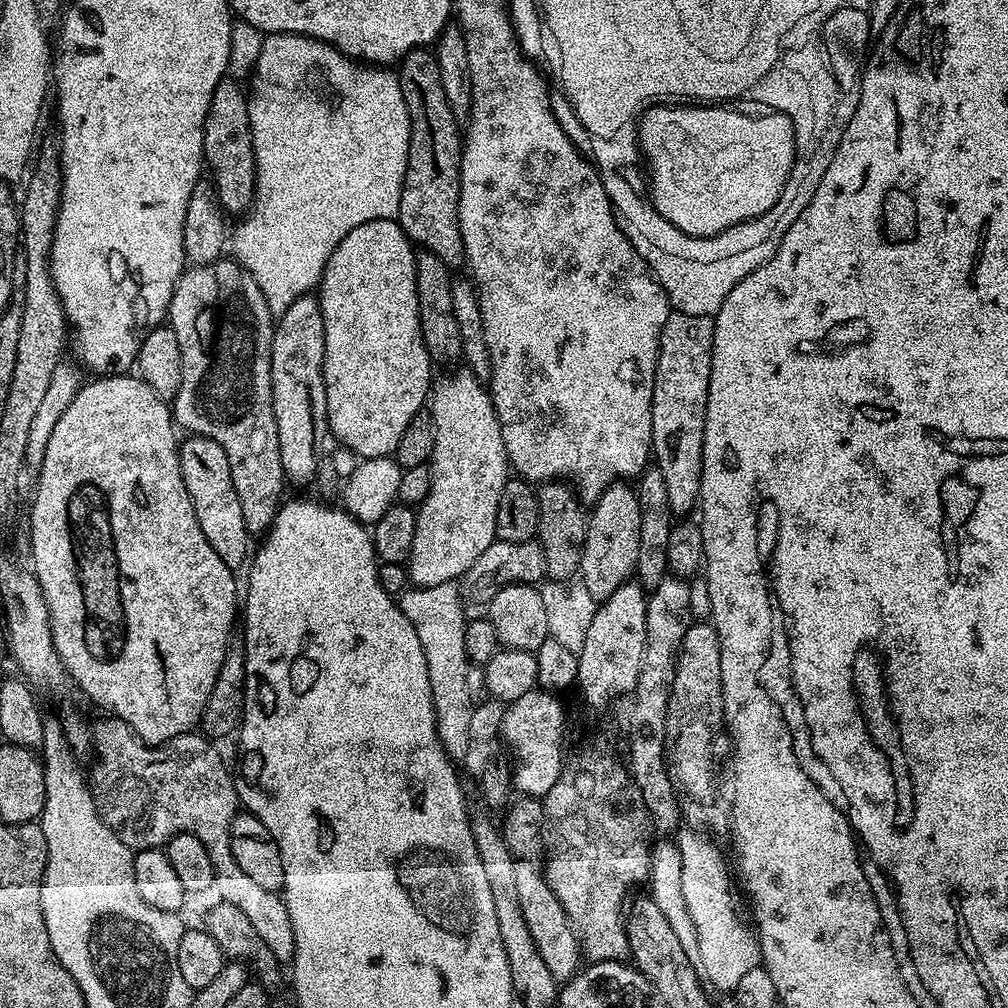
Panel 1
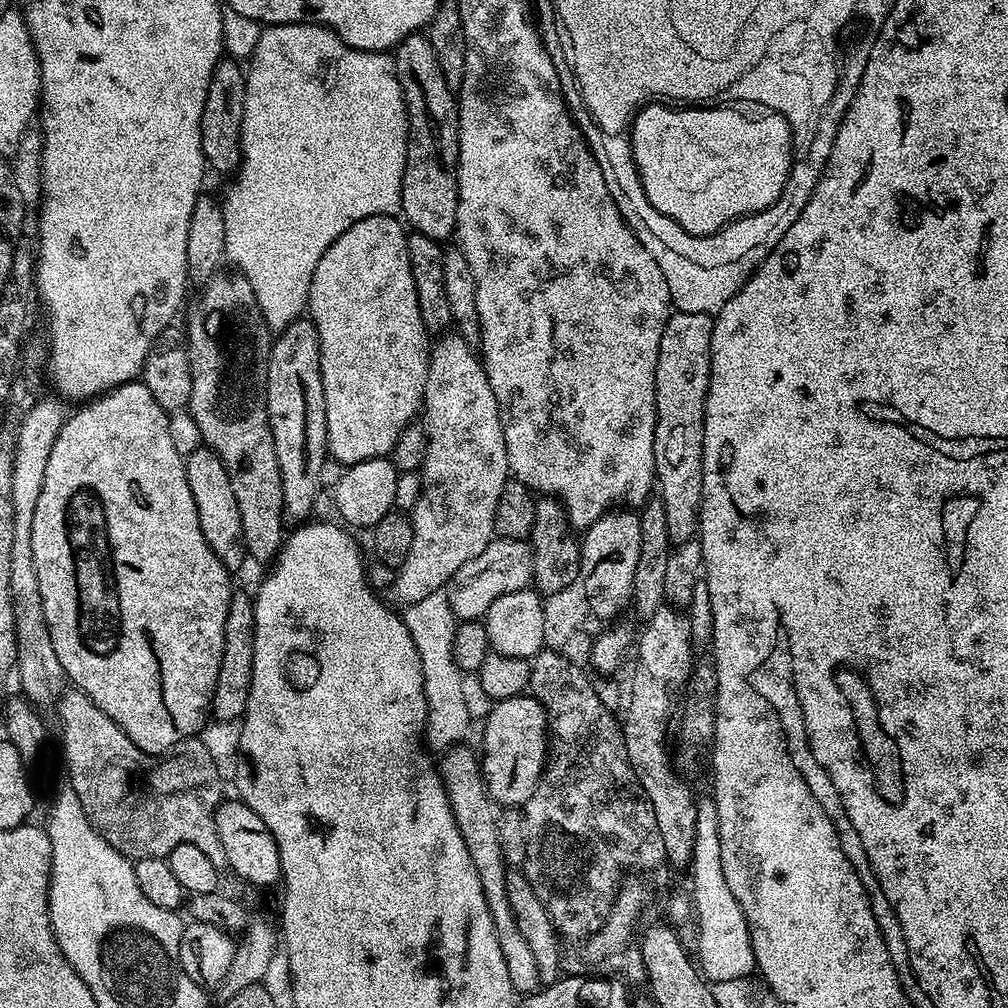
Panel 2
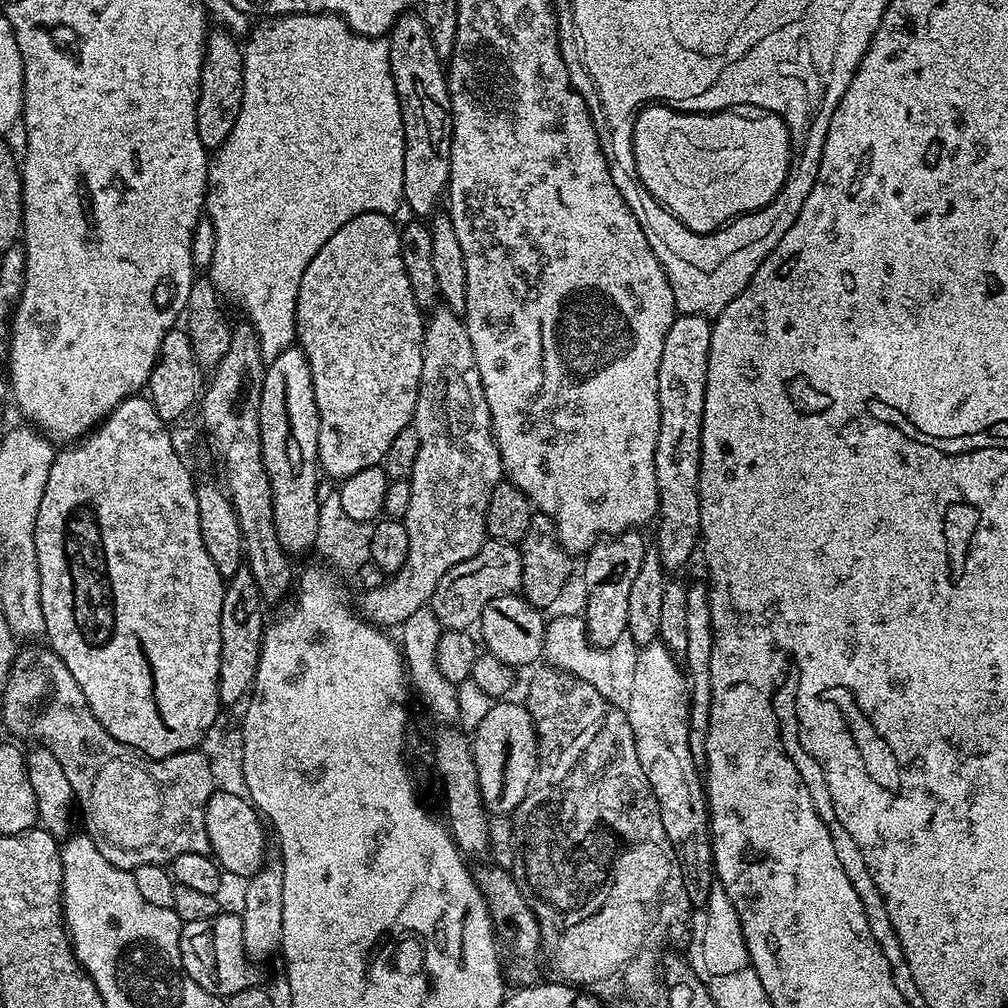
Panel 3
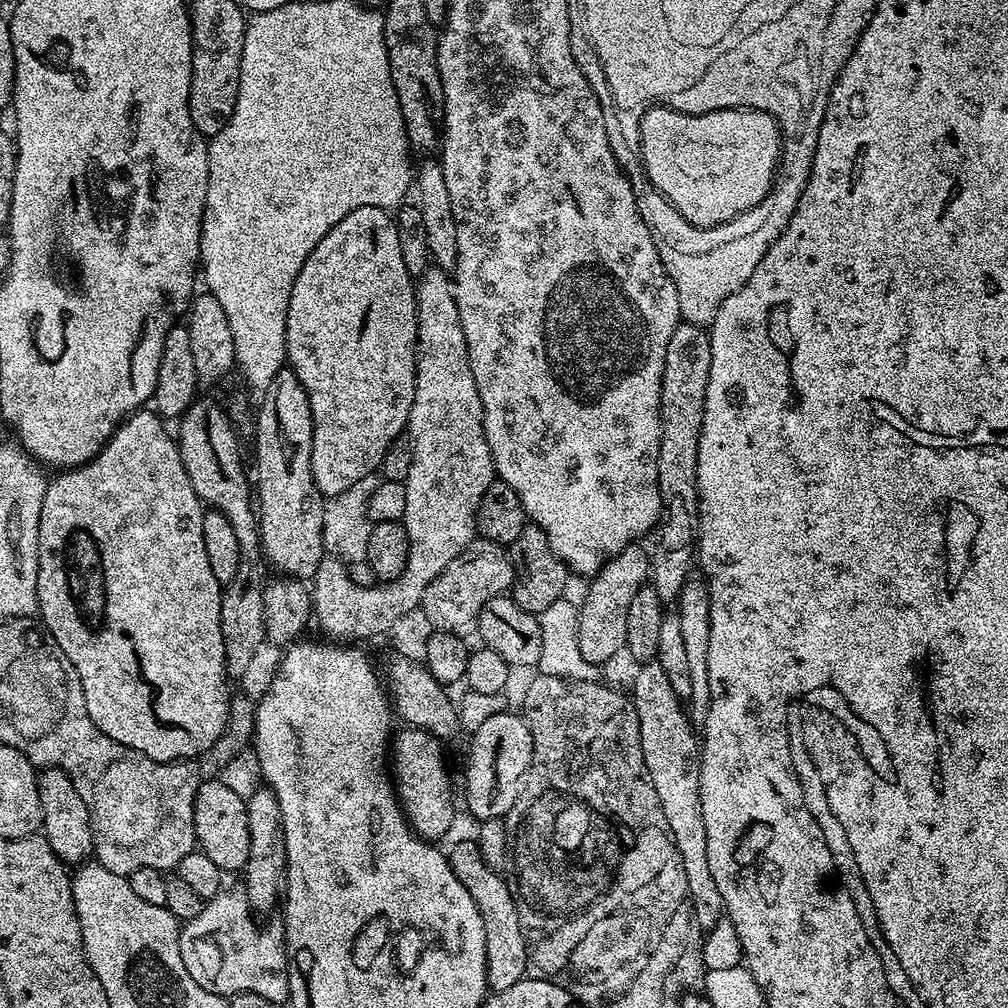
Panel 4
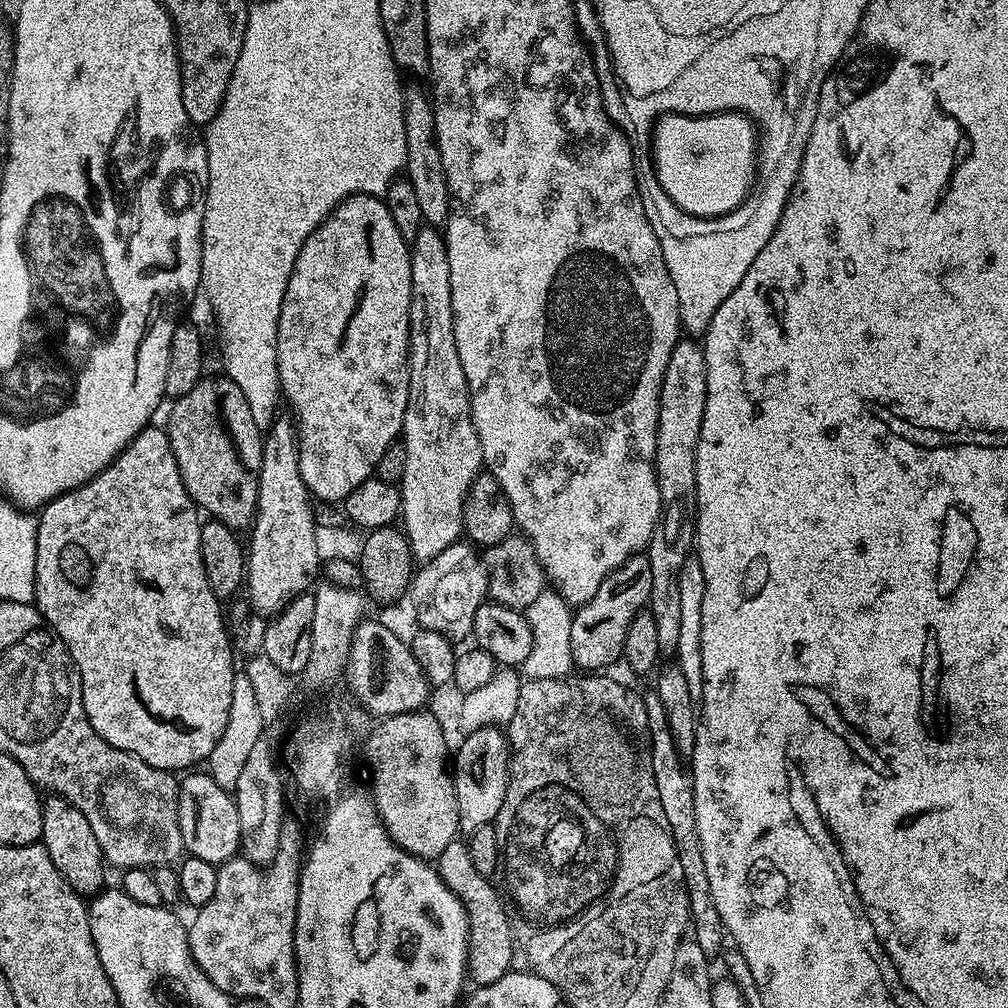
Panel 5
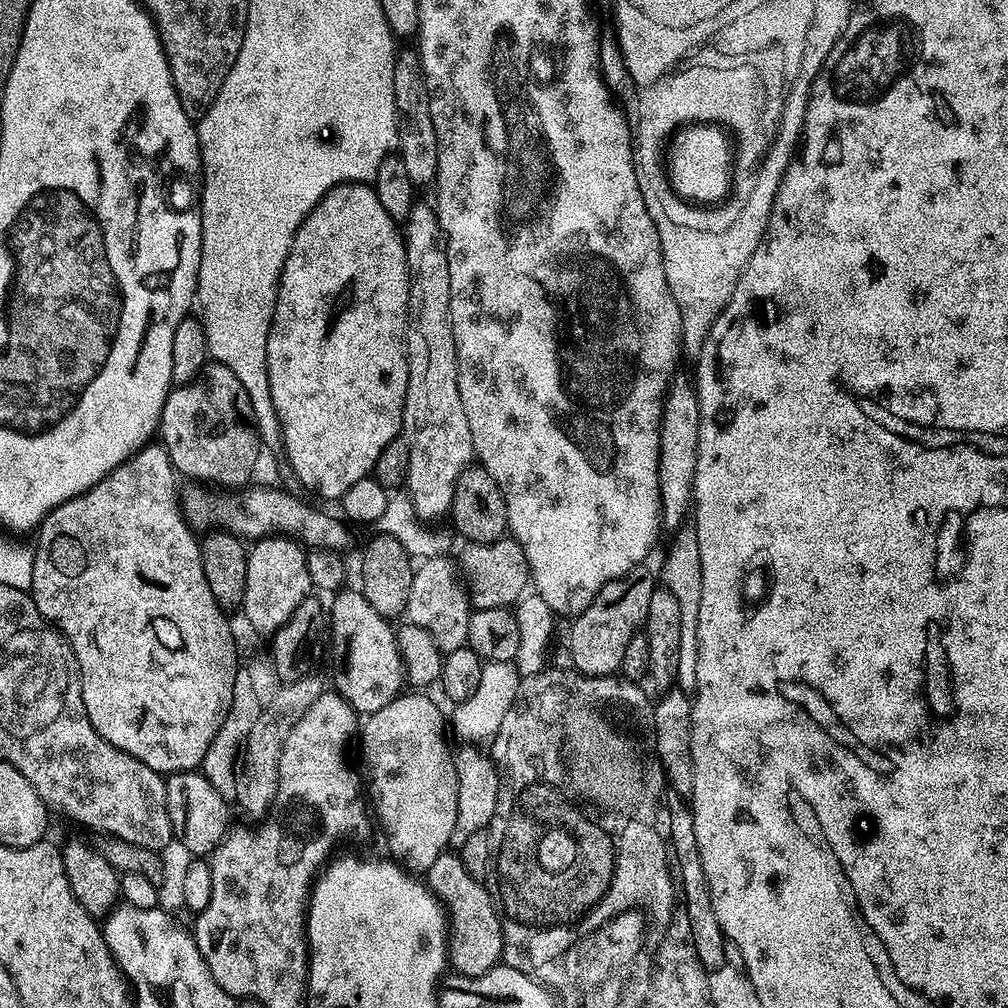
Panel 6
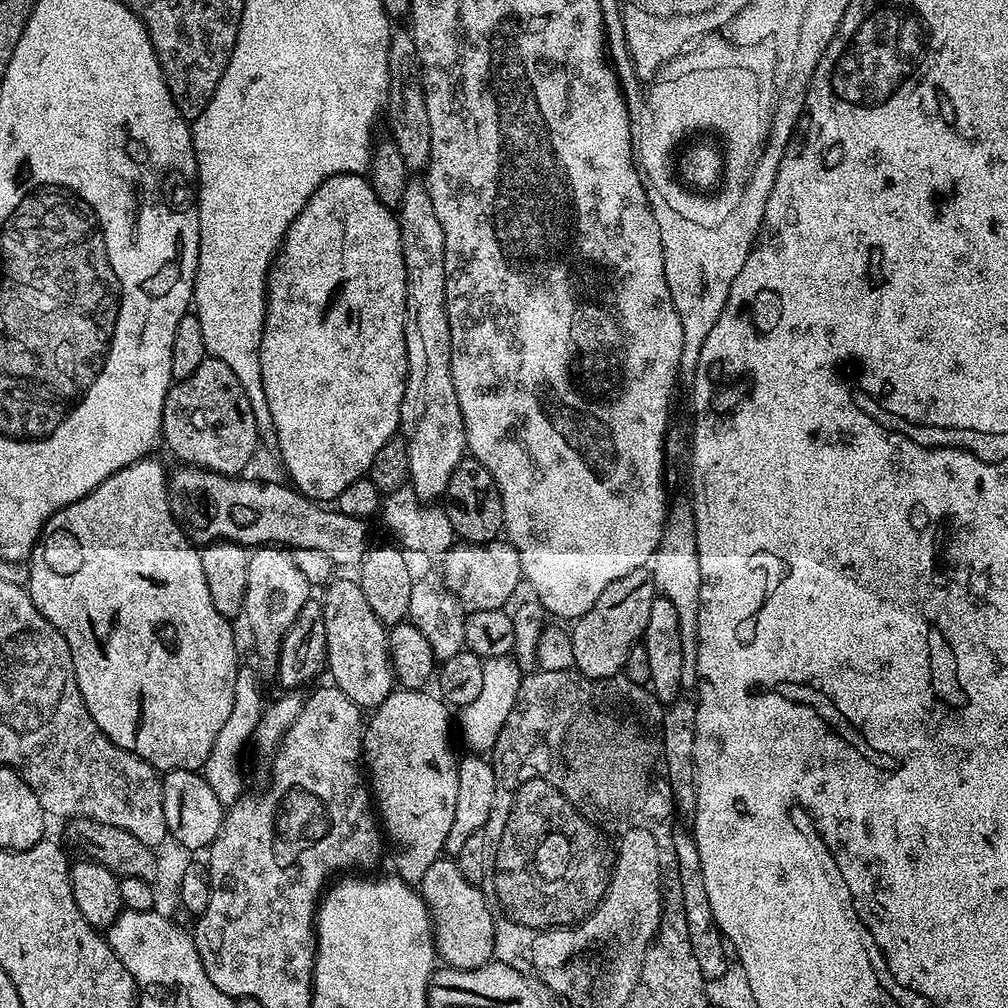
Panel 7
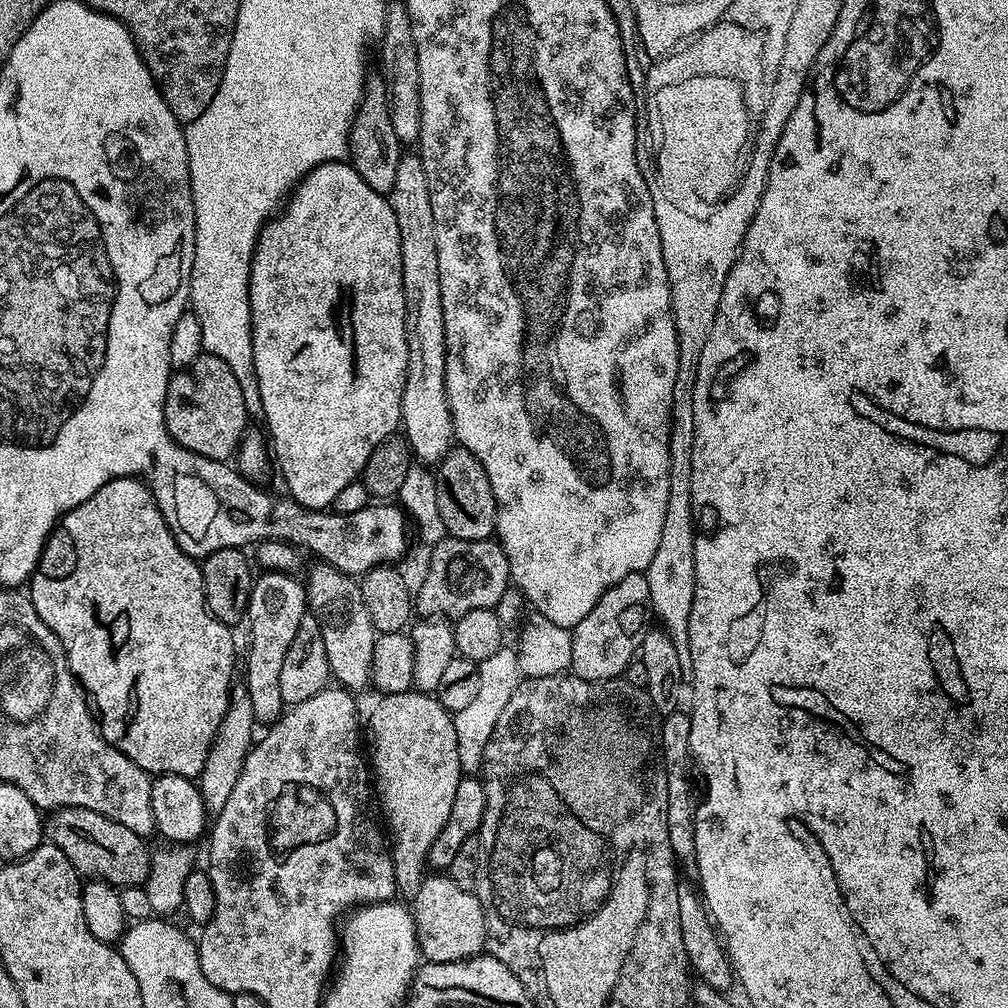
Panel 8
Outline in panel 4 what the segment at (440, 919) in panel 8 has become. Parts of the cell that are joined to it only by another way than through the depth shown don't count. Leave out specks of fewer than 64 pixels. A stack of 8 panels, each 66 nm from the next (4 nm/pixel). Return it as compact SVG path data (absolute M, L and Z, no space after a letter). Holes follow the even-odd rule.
M475 839L460 840L446 855L458 882L470 890L470 898L478 906L482 914L482 926L486 934L486 962L488 963L488 986L492 992L508 990L520 980L525 979L524 972L530 968L530 945L526 933L520 924L520 906L509 881L501 873L490 870L486 862L482 862L482 854L478 850Z

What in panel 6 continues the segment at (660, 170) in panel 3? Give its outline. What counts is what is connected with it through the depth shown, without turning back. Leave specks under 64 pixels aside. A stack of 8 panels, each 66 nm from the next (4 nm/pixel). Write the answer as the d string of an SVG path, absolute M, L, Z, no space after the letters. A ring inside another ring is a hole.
M689 124L671 137L666 148L666 176L680 199L696 206L719 205L730 196L733 175L734 144L721 125Z

